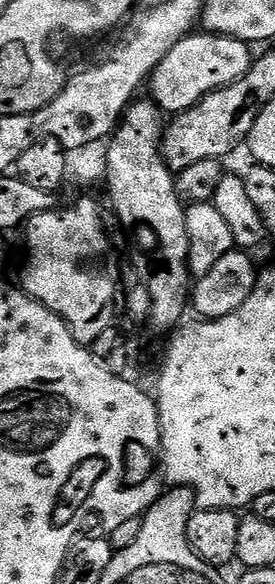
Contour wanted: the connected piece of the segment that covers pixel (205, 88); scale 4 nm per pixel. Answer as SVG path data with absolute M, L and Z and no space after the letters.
M207 32L189 34L187 38L183 38L178 44L174 44L174 48L168 53L166 60L162 60L162 64L158 64L158 68L154 68L150 79L150 87L152 86L151 101L155 102L168 116L175 116L194 108L208 94L245 78L252 70L254 61L252 50L253 47L249 43L237 38L227 38L224 34Z

